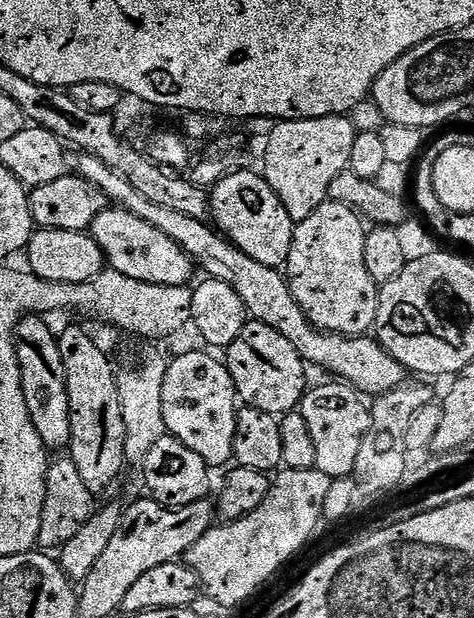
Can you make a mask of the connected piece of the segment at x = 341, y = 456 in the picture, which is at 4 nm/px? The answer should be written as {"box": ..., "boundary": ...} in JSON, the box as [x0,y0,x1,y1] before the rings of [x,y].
{"box":[300,382,371,480],"boundary":[[[345,382],[330,383],[334,384],[311,387],[302,398],[300,411],[304,422],[308,422],[308,434],[312,434],[312,442],[316,442],[316,467],[331,480],[344,480],[353,477],[364,434],[368,434],[371,405],[364,399],[363,393],[352,385]]]}

